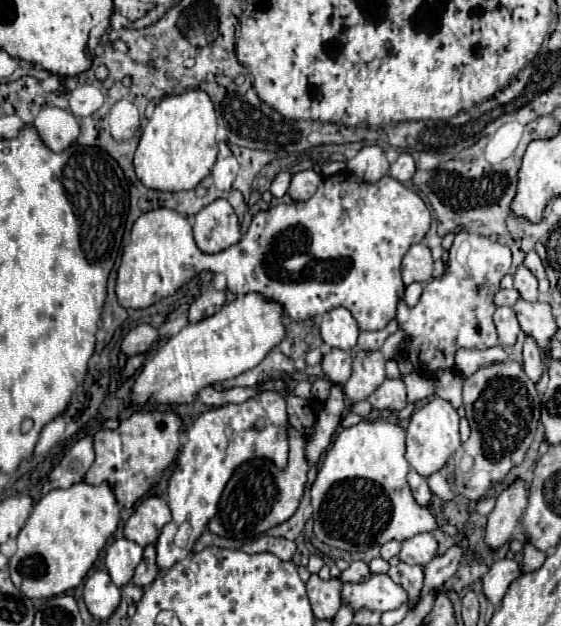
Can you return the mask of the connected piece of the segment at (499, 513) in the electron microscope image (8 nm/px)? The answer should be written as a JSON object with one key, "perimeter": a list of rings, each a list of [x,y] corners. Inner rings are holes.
{"perimeter":[[[515,481],[511,487],[507,487],[507,491],[497,497],[497,505],[489,515],[485,527],[485,543],[491,551],[497,551],[511,539],[525,507],[527,489],[523,481]]]}

